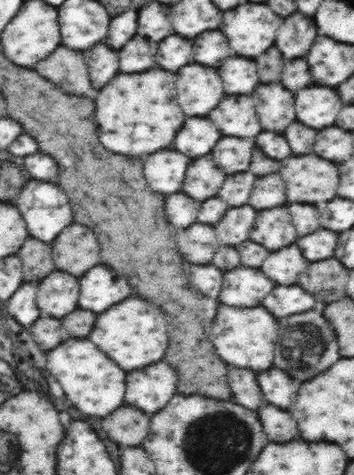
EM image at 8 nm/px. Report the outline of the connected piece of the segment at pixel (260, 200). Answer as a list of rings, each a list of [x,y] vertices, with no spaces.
[[[272,173],[272,175],[256,179],[256,187],[252,189],[248,203],[254,209],[272,209],[272,207],[284,205],[286,189],[284,189],[284,181],[280,179],[280,175]]]

